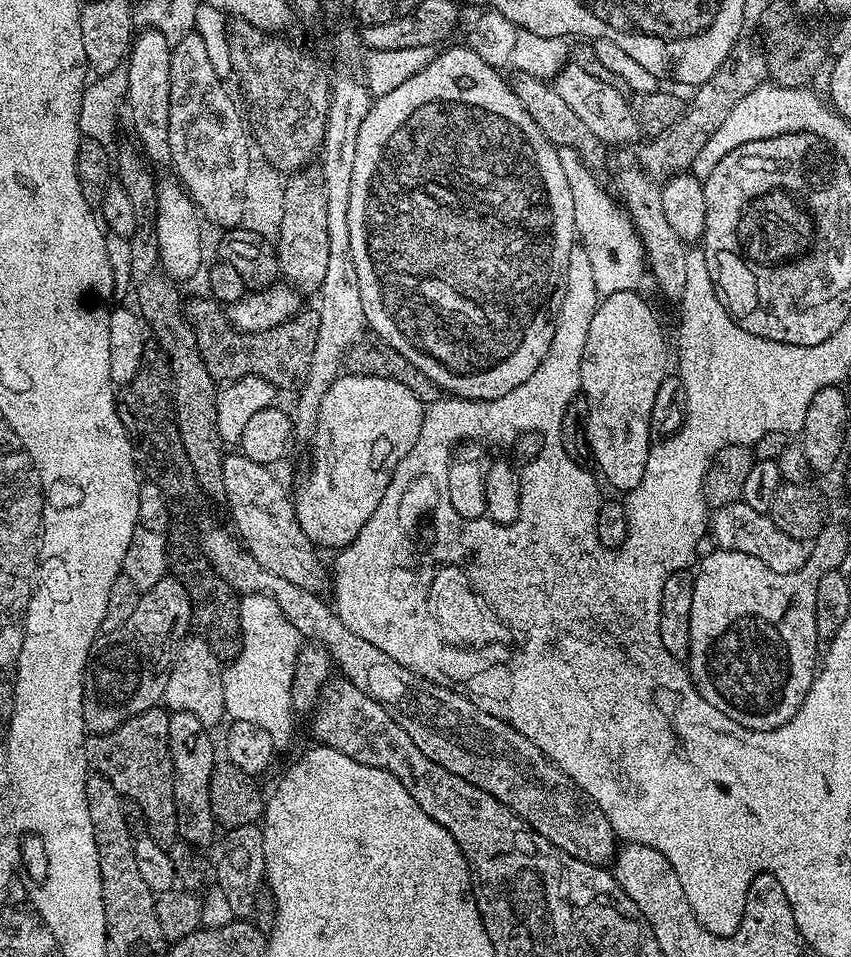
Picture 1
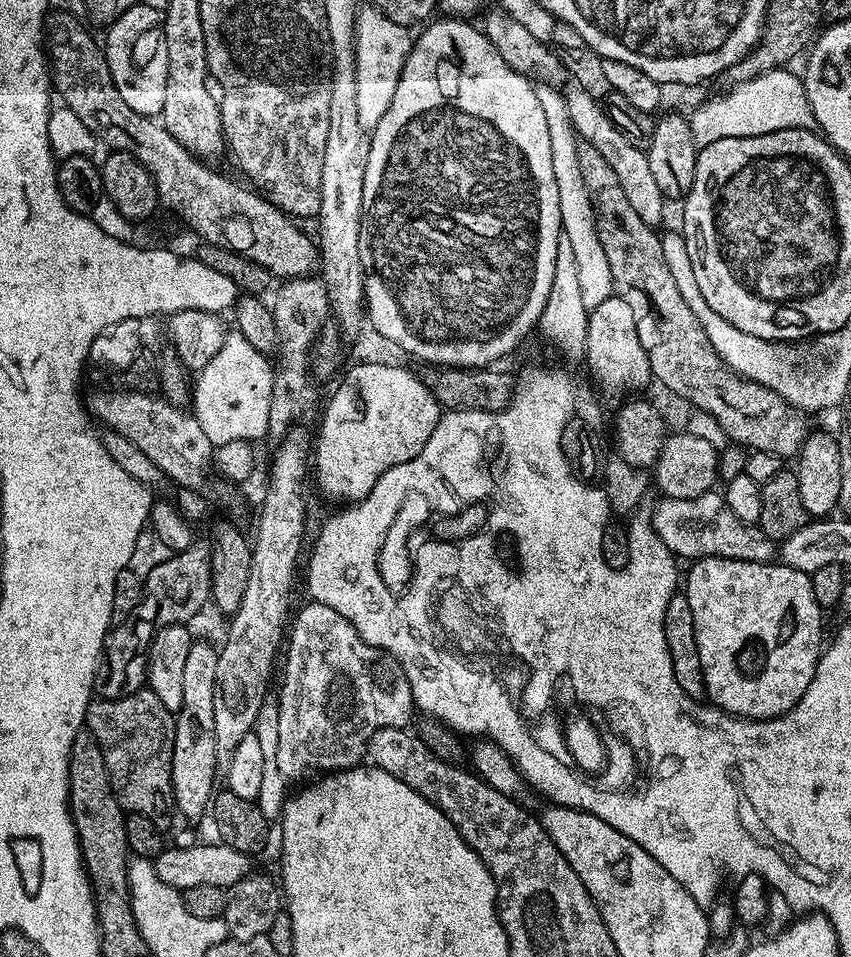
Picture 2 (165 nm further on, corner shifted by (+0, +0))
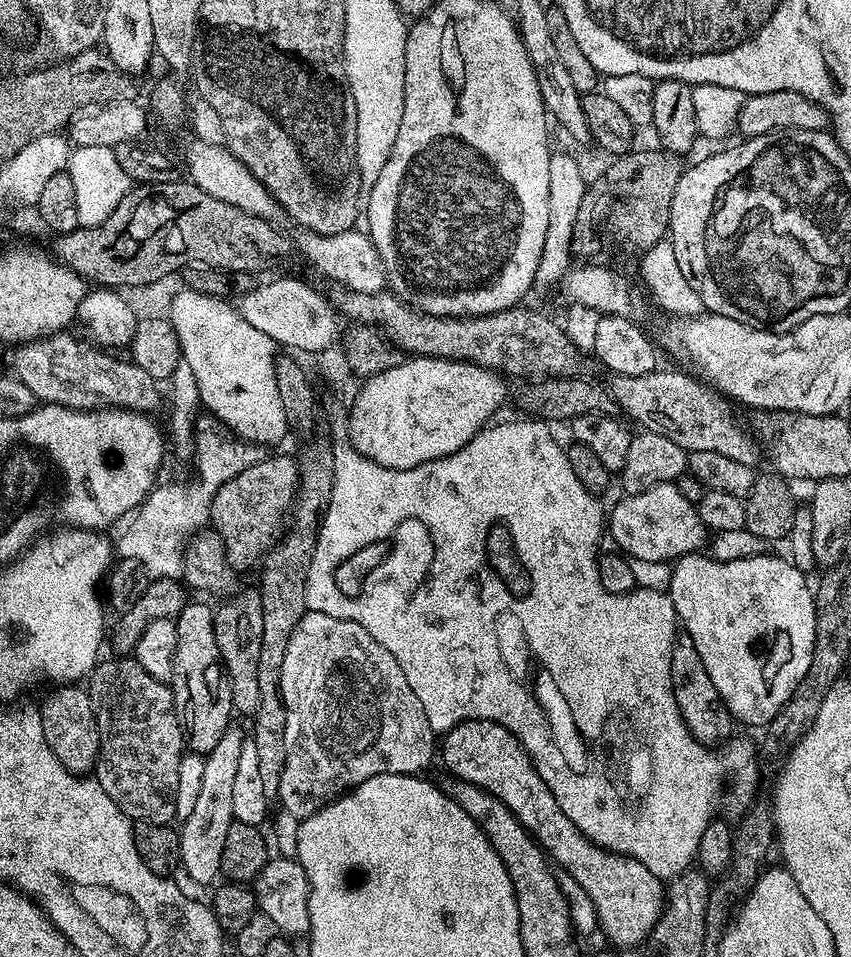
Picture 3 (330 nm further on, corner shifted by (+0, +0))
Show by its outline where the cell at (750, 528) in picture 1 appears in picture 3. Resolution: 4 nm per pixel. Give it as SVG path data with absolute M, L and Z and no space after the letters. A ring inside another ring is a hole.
M675 483L655 484L633 496L625 495L613 506L606 520L612 540L621 553L642 562L675 562L691 552L700 552L709 543L710 532L705 528L697 505L679 492Z

